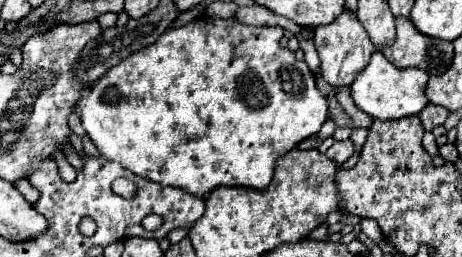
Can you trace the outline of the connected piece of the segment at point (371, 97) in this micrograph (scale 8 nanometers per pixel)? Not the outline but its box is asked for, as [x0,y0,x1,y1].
[351,51,429,121]

